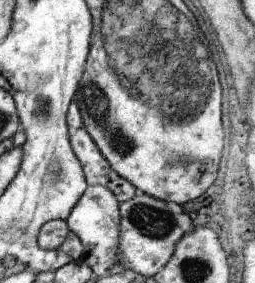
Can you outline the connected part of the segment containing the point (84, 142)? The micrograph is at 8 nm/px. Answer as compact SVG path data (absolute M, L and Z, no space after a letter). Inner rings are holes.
M84 126L71 133L71 143L76 156L84 166L88 186L101 185L109 188L119 203L131 200L135 196L136 187L109 164Z

